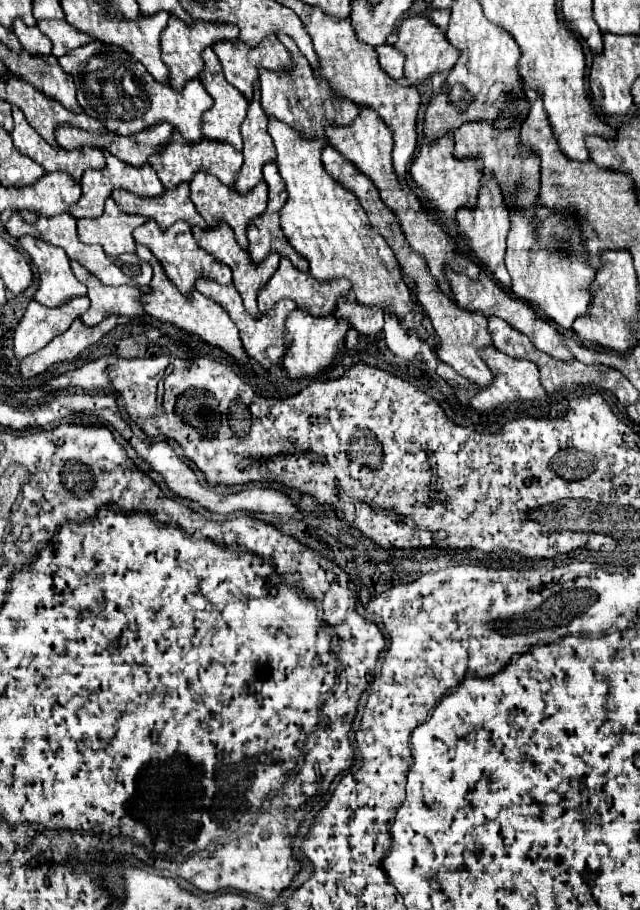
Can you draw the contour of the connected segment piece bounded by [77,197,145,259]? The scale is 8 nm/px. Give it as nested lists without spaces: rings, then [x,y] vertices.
[[[109,197],[101,217],[77,219],[77,233],[83,243],[99,243],[109,257],[117,259],[123,253],[135,253],[133,229],[143,223],[143,215],[123,213]]]

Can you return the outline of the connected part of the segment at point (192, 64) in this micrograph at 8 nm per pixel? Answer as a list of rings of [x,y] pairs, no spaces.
[[[171,15],[161,35],[161,59],[169,69],[169,85],[175,89],[181,89],[191,77],[197,77],[203,69],[203,59],[199,57],[199,53],[219,39],[237,39],[239,37],[237,31],[239,29],[235,29],[235,25],[229,25],[229,23],[193,21],[193,25],[189,25],[185,21],[179,21],[175,15]]]

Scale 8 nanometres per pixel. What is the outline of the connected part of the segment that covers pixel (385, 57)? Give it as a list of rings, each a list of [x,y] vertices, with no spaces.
[[[381,45],[381,47],[375,47],[377,53],[379,53],[379,65],[381,69],[393,77],[393,79],[401,79],[403,77],[403,63],[405,63],[405,57],[399,49],[395,49],[393,45]]]

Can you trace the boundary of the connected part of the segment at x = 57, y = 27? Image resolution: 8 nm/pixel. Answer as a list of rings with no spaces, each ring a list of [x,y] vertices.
[[[37,21],[37,27],[41,29],[41,33],[45,33],[51,43],[53,43],[53,55],[55,57],[63,57],[67,55],[71,49],[87,45],[93,41],[93,37],[89,37],[87,33],[77,31],[75,27],[71,27],[67,21]]]

